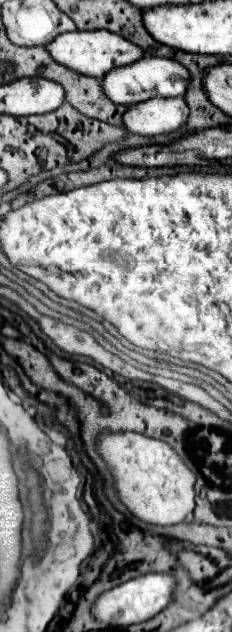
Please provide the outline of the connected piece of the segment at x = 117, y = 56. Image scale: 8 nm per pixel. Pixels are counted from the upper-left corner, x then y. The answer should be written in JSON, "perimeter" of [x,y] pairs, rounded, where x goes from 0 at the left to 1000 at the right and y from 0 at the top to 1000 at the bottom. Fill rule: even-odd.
{"perimeter":[[[328,47],[328,51],[284,51],[241,57],[216,70],[190,73],[207,79],[207,85],[267,104],[362,117],[362,120],[397,120],[397,123],[431,123],[448,120],[466,111],[500,108],[500,104],[543,104],[569,101],[586,95],[603,95],[621,89],[621,82],[578,73],[569,66],[552,66],[543,60],[466,51],[466,47]]]}

